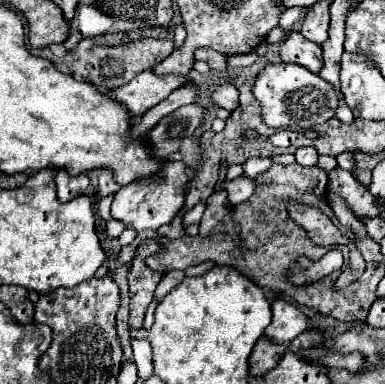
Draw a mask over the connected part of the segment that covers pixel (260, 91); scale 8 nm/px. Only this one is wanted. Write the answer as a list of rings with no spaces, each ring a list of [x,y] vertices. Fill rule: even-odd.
[[[267,65],[255,79],[253,93],[263,109],[263,121],[273,129],[303,129],[313,127],[319,123],[325,123],[327,119],[335,117],[335,111],[339,107],[339,93],[335,93],[335,87],[327,81],[323,81],[319,75],[303,69],[301,65]]]

